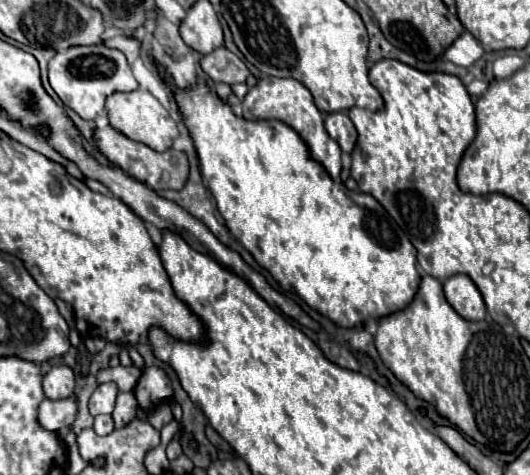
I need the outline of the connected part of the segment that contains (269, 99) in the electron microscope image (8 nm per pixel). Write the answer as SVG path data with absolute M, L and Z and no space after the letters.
M261 78L245 96L243 100L243 116L245 118L257 118L257 120L281 120L287 126L291 126L311 148L311 156L325 166L325 170L331 174L335 182L341 182L340 173L342 170L342 150L339 144L327 134L325 120L319 108L315 106L315 100L311 92L297 82L295 78Z

